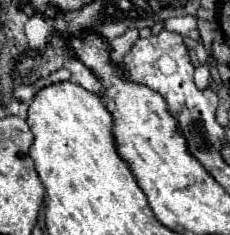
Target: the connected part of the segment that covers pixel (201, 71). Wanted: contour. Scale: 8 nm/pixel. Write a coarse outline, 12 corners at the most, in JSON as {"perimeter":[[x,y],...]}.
{"perimeter":[[210,61],[196,67],[198,87],[210,85]]}

